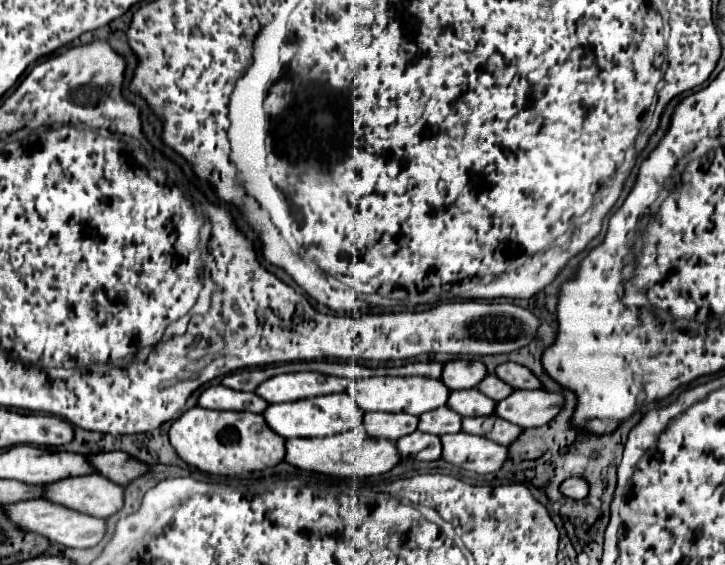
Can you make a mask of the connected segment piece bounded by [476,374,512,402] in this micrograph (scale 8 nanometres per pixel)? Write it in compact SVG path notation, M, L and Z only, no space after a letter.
M488 374L476 388L482 390L482 392L484 392L488 398L492 398L494 402L500 402L500 400L506 398L508 394L512 394L512 388L510 388L506 382L502 382L496 374Z

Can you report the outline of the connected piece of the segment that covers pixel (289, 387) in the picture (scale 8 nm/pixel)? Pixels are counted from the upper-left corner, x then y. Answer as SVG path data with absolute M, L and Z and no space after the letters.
M294 372L294 374L280 374L262 382L254 392L260 394L268 404L278 402L296 402L302 398L322 396L344 392L350 380L326 376L318 372Z

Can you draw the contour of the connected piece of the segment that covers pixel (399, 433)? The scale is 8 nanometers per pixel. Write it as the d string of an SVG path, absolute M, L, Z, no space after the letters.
M366 412L364 414L364 430L372 438L398 440L418 426L418 416L412 414L384 414L384 412Z

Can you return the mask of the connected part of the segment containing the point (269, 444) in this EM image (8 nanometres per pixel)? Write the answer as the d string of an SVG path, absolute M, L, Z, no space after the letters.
M194 406L174 420L168 436L172 448L186 464L210 474L254 472L284 460L284 438L268 428L262 414L254 412L220 412Z

